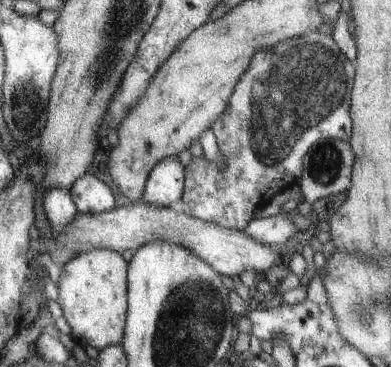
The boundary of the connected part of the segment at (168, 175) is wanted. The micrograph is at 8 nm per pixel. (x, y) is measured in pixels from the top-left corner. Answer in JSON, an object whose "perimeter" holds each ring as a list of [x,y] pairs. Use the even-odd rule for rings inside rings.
{"perimeter":[[[164,157],[150,170],[141,202],[168,207],[170,202],[181,197],[183,180],[183,167],[178,163],[178,158]]]}

